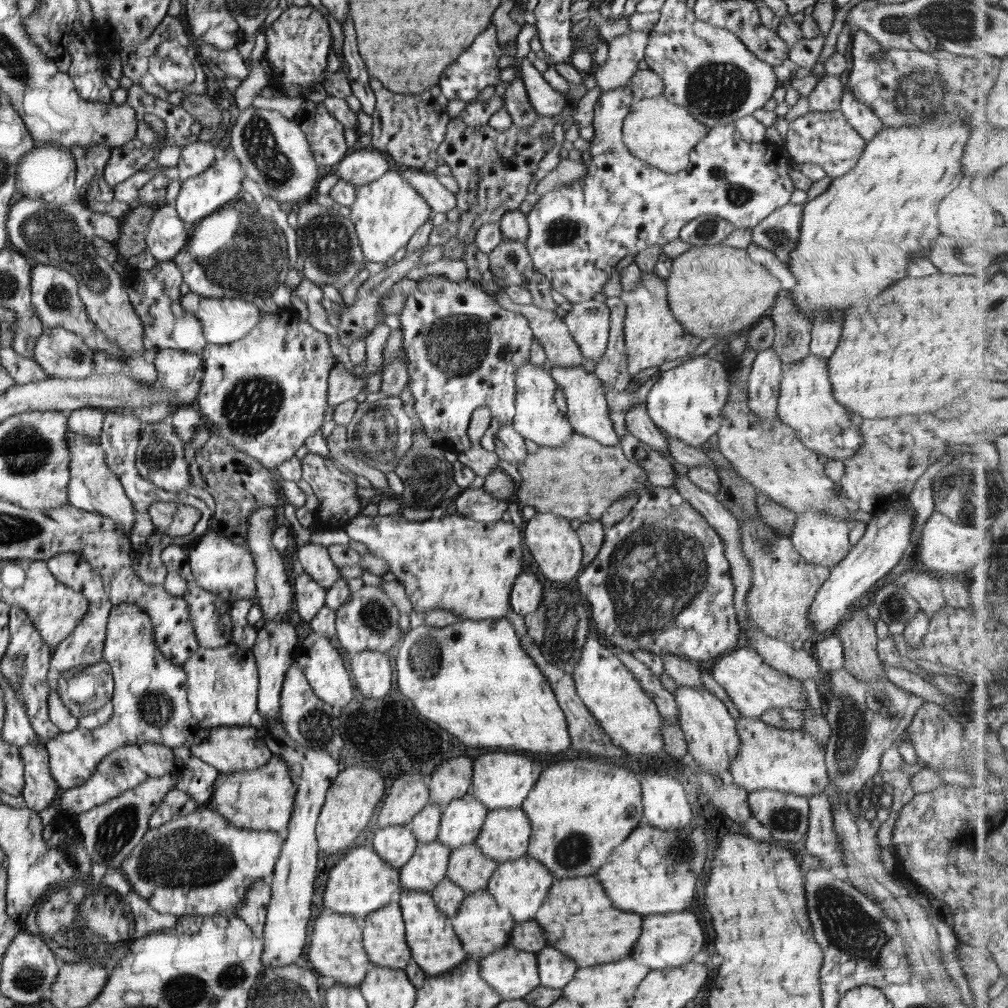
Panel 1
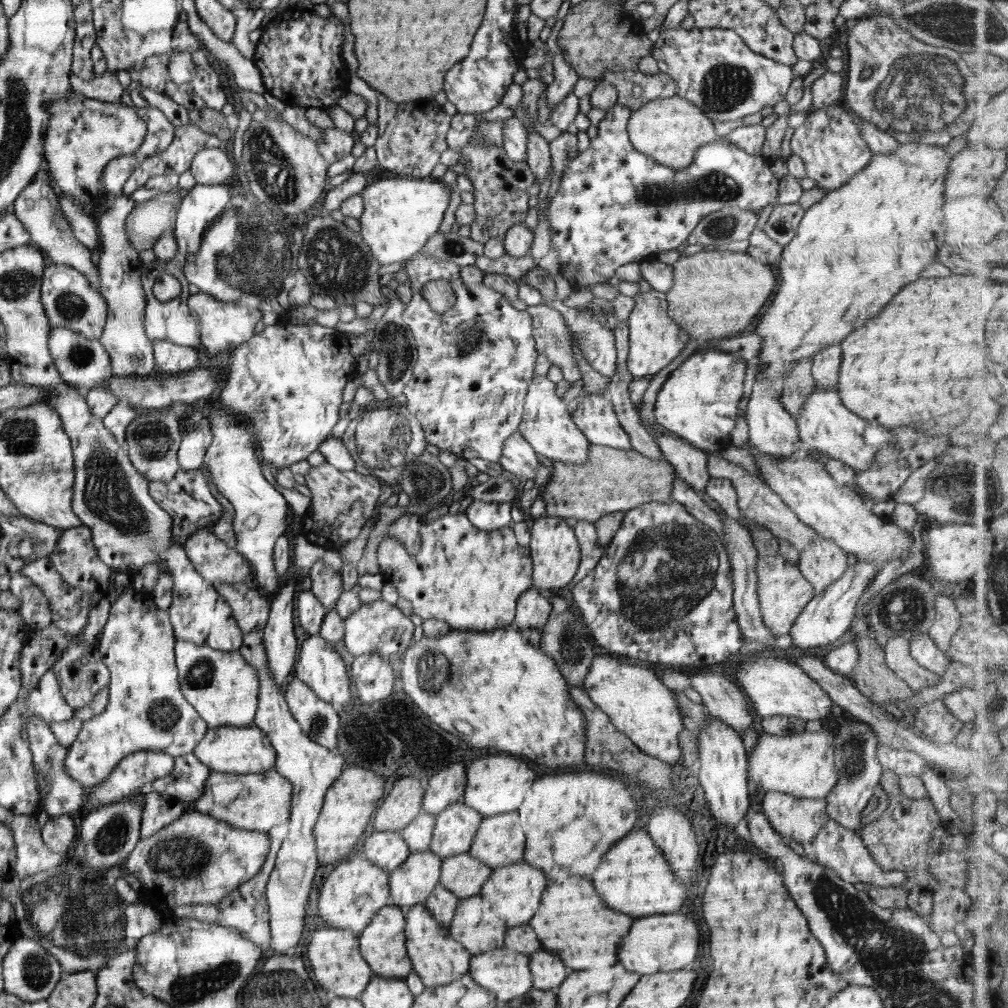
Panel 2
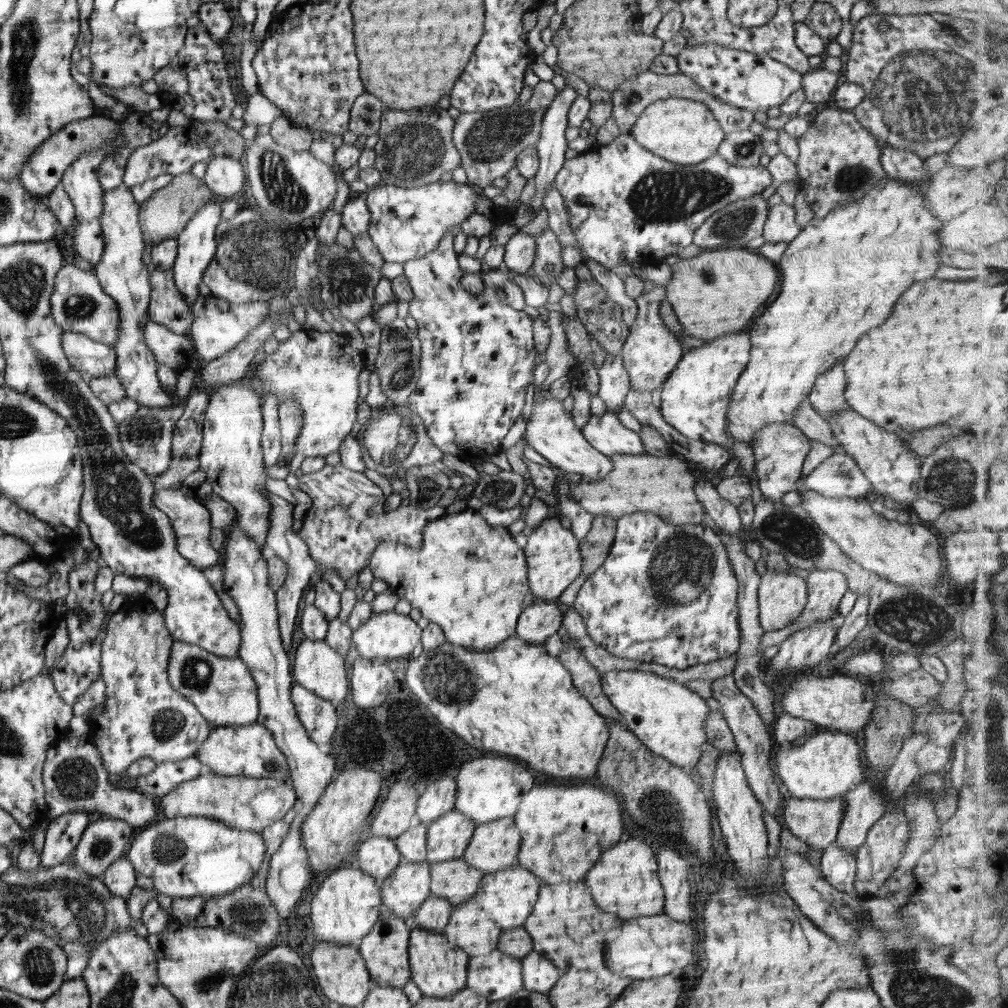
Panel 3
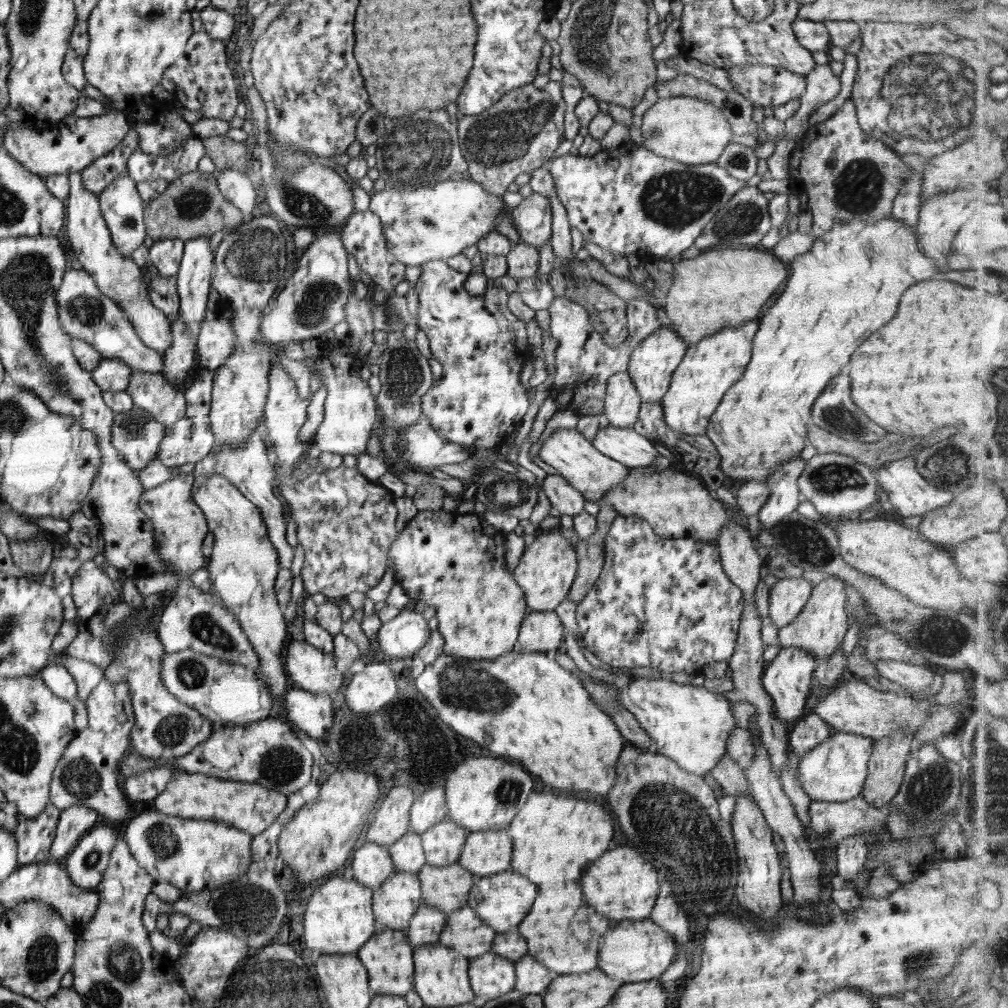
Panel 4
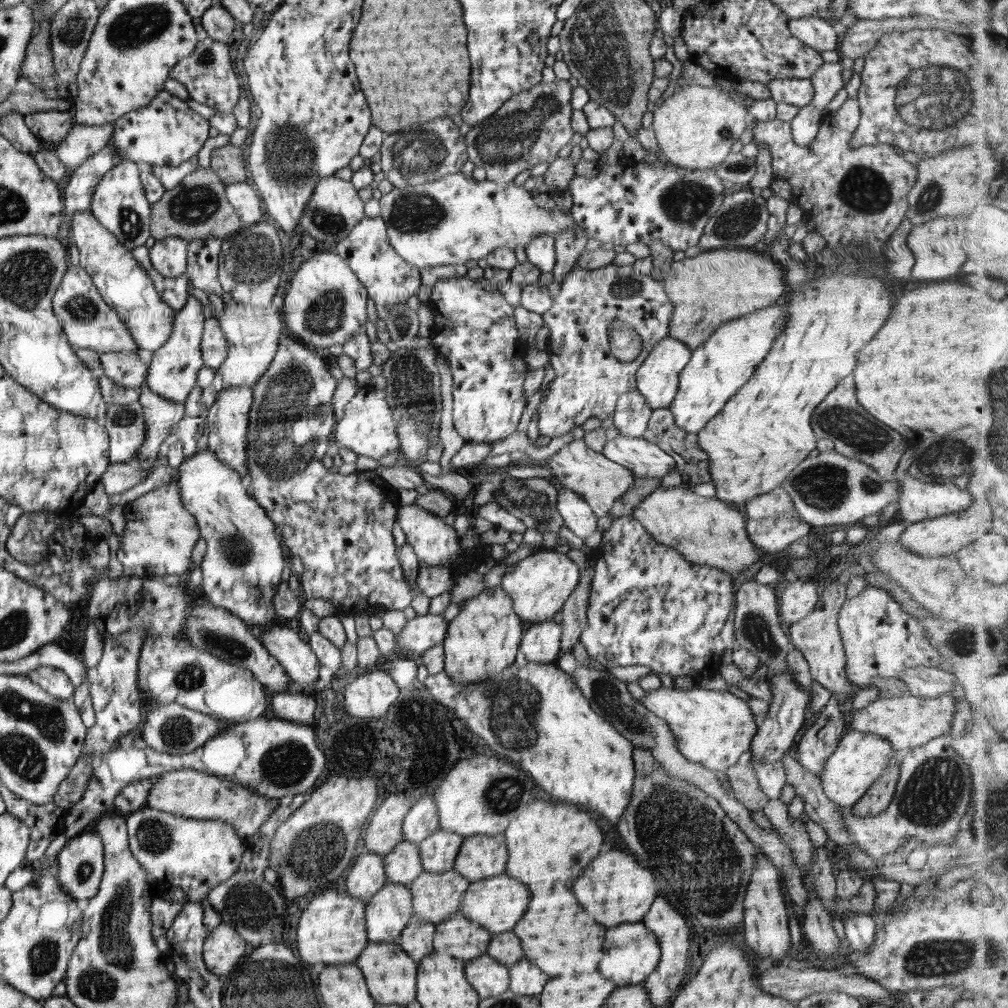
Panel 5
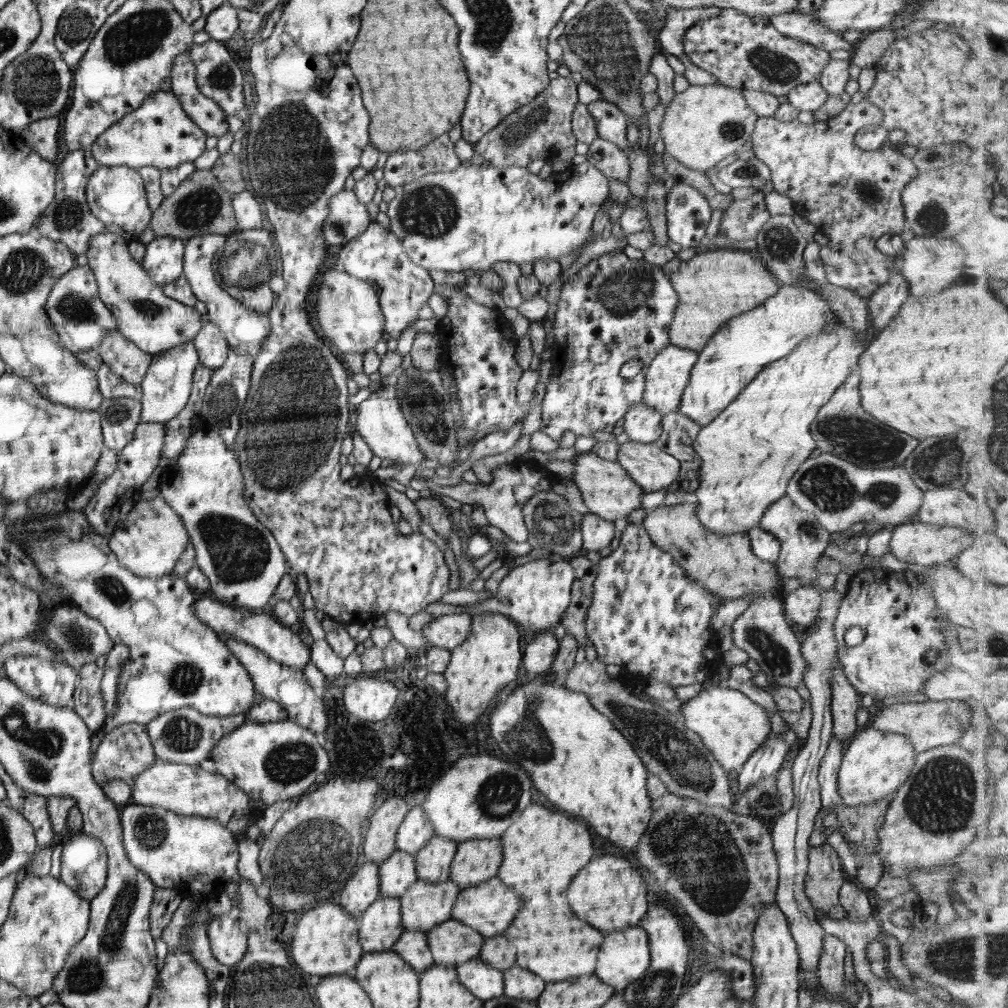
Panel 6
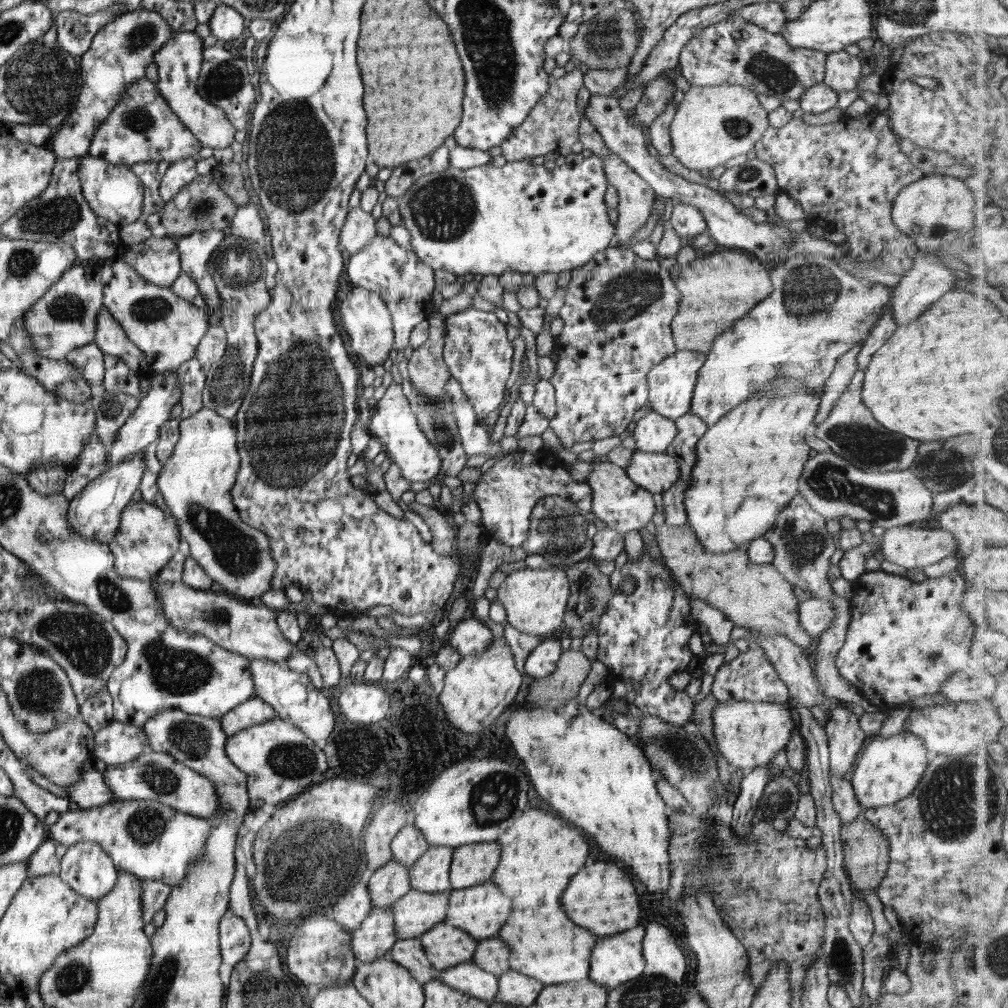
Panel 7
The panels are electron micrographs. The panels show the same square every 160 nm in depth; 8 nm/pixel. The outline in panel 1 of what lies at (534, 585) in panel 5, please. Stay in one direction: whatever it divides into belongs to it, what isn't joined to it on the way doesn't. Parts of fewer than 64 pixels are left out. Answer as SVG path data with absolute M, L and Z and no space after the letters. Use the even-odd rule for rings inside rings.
M536 513L524 523L522 530L525 545L530 549L536 561L535 565L540 570L539 575L548 584L563 585L574 576L578 576L578 572L583 569L583 549L577 531L572 530L570 526L570 520L556 513Z

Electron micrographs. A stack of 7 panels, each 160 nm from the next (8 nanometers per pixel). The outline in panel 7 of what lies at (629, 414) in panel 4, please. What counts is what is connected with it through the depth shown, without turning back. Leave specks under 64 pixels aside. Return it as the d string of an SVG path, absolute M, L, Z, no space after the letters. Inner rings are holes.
M654 410L642 416L633 430L635 448L642 452L664 453L678 434L676 423Z

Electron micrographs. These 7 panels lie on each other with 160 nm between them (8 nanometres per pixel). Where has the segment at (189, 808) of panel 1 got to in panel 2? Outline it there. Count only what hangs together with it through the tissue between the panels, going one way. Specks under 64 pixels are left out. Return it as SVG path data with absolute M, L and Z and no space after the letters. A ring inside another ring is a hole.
M149 792L145 795L127 797L133 801L142 801L141 838L149 837L171 822L178 820L189 810L188 803L166 793Z

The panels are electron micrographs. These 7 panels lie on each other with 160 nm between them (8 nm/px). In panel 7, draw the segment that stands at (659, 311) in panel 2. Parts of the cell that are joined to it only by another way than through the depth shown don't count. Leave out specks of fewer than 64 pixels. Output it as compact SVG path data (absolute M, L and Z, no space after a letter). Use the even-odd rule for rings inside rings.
M677 350L672 356L666 357L654 366L647 374L648 403L650 403L652 410L674 421L688 413L697 381L698 369L702 368L705 360L705 353Z

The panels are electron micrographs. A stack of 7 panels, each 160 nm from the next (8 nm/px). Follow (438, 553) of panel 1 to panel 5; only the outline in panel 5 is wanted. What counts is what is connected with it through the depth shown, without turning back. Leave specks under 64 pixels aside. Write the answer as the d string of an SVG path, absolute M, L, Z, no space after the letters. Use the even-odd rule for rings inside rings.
M416 503L411 505L399 505L397 522L406 534L406 543L412 546L414 554L420 563L426 563L430 567L444 567L456 573L455 578L462 573L469 572L476 568L478 562L483 559L480 549L467 548L466 544L460 544L460 537L456 534L454 526L448 526L444 518L424 510ZM500 585L466 600L462 609L448 625L442 642L445 654L445 674L461 683L479 683L490 676L498 676L515 662L522 643L522 619L512 609L510 596Z

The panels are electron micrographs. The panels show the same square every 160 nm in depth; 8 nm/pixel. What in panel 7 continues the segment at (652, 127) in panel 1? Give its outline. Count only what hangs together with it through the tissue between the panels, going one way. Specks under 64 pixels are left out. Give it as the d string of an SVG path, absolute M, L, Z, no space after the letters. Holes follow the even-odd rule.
M739 85L694 86L685 93L670 124L672 154L690 170L712 170L730 158L747 154L766 133L769 119L757 95Z

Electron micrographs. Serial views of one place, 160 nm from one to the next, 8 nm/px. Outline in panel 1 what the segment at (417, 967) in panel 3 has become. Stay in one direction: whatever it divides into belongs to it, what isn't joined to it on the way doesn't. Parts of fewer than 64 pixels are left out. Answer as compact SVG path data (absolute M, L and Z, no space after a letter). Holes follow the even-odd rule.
M402 889L398 895L405 922L405 937L411 950L411 958L416 961L416 964L424 970L428 977L446 973L465 961L468 954L463 949L461 940L453 929L452 918L447 917L436 906L431 893Z

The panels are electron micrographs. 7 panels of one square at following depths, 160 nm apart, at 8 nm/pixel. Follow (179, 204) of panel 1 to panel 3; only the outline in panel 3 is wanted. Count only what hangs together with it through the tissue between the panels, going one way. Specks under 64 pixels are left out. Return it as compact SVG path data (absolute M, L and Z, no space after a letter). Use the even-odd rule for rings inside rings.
M208 201L201 206L193 217L189 218L184 230L175 238L177 240L177 255L171 268L173 277L178 290L186 297L189 309L198 298L198 284L202 282L203 272L206 270L208 263L214 258L217 249L216 227L220 222L221 206L216 201Z

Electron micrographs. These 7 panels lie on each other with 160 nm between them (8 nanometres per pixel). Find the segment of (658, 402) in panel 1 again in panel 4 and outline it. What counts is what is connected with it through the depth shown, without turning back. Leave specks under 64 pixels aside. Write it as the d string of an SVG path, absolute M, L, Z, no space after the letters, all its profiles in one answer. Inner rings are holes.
M759 318L743 326L727 327L704 337L686 349L684 358L672 373L666 394L660 401L666 424L687 435L705 435L710 417L726 391L738 382L750 362L753 340L760 326Z

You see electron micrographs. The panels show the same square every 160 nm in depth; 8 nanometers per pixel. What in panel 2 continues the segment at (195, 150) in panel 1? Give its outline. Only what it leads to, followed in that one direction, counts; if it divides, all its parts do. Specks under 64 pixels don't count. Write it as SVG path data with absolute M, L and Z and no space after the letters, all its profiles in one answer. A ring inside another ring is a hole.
M223 146L199 150L189 166L196 183L202 186L229 185L232 181L234 164Z

